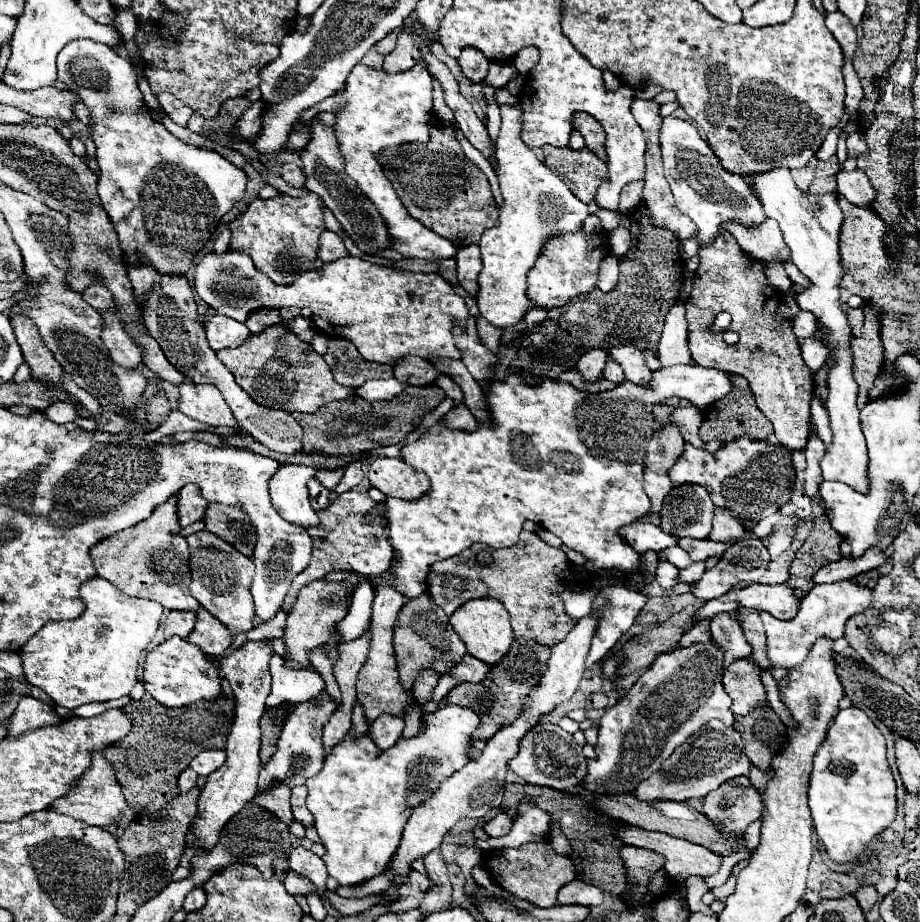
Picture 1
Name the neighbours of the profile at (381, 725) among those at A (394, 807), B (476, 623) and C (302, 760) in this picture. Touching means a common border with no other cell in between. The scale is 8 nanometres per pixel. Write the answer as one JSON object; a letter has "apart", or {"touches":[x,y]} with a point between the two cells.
{"A":{"touches":[378,745]},"B":"apart","C":"apart"}

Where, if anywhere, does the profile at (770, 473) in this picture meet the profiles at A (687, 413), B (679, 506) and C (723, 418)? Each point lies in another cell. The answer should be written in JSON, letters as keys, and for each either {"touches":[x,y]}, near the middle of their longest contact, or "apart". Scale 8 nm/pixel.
{"A":{"touches":[693,445]},"B":{"touches":[710,499]},"C":{"touches":[746,436]}}

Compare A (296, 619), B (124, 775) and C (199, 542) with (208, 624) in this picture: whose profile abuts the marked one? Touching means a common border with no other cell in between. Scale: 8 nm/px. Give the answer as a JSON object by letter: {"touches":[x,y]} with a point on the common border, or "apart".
{"A":"apart","B":"apart","C":{"touches":[218,619]}}

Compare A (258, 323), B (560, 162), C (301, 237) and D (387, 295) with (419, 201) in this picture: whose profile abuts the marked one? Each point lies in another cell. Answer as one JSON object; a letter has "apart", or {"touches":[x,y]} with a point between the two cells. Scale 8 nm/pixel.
{"A":"apart","B":"apart","C":"apart","D":"apart"}

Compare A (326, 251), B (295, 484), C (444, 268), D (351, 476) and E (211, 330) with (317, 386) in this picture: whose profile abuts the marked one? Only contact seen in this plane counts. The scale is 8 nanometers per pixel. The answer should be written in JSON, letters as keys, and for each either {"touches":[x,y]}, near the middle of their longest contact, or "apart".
{"A":"apart","B":"apart","C":"apart","D":"apart","E":{"touches":[235,346]}}

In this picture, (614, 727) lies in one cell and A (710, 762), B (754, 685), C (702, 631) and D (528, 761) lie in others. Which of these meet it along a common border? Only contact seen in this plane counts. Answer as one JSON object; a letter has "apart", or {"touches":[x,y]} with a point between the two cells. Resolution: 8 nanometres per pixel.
{"A":{"touches":[680,745]},"B":{"touches":[730,701]},"C":{"touches":[695,643]},"D":{"touches":[585,774]}}

